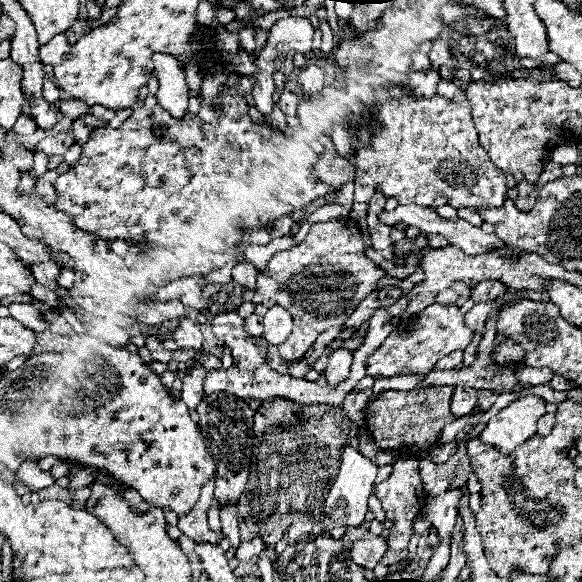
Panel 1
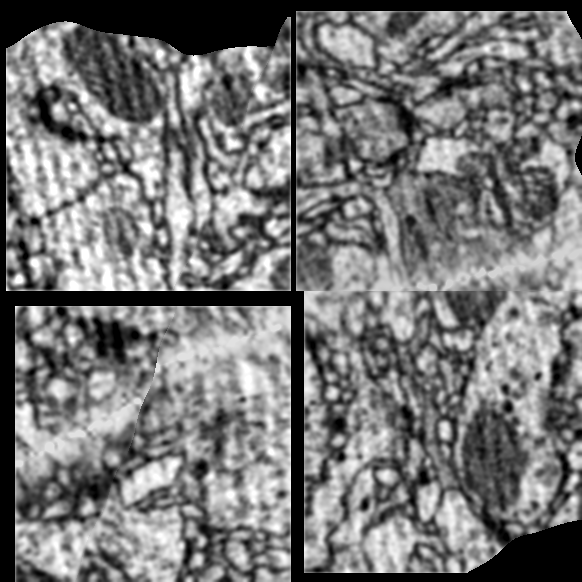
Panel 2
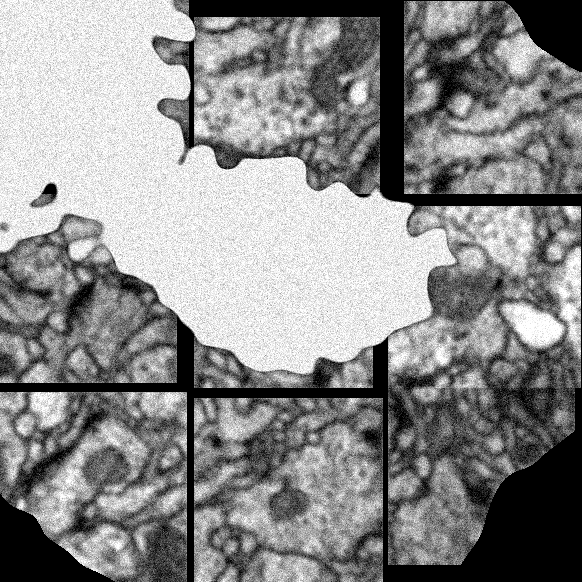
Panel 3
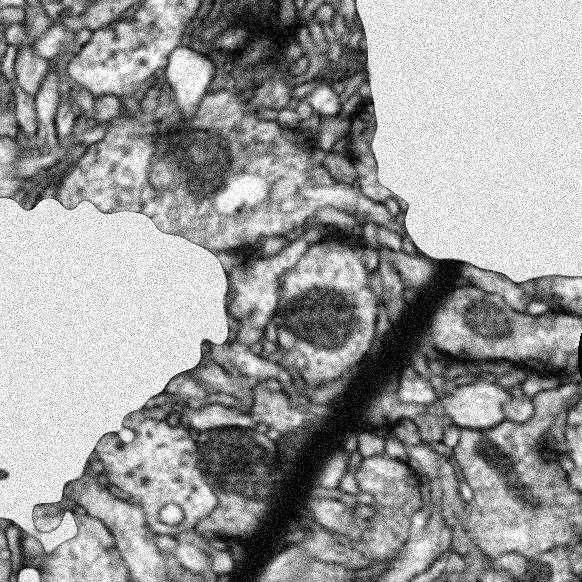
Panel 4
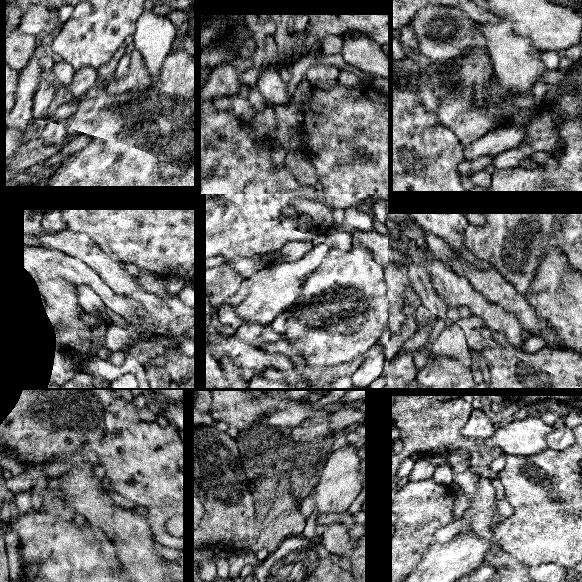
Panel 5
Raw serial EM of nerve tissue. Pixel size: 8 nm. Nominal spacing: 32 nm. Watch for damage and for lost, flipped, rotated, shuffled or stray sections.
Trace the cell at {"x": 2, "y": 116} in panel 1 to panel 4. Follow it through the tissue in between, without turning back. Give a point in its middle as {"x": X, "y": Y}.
{"x": 32, "y": 72}

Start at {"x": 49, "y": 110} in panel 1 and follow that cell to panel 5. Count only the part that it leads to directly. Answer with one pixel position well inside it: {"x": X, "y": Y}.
{"x": 44, "y": 93}

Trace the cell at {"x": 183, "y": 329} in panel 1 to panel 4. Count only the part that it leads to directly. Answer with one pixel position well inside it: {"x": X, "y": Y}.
{"x": 182, "y": 386}

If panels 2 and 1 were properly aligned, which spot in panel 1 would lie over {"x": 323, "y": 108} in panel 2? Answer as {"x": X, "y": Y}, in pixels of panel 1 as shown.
{"x": 460, "y": 377}

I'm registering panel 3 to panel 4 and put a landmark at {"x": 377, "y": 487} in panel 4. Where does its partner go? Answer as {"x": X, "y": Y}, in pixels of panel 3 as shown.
{"x": 42, "y": 253}

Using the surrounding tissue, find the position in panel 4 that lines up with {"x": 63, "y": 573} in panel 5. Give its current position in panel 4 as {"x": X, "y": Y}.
{"x": 65, "y": 566}

